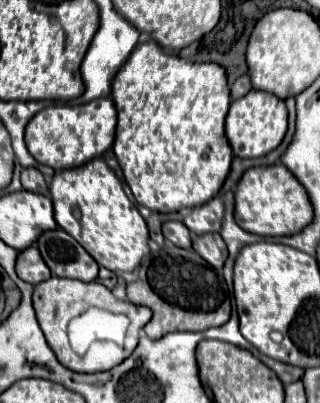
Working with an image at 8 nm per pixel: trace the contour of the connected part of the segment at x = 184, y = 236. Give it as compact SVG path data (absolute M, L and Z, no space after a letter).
M164 222L162 232L164 232L164 238L170 240L172 244L192 248L192 232L182 222Z

